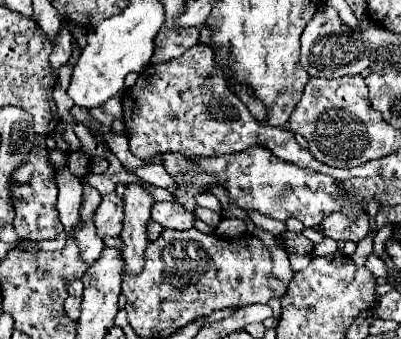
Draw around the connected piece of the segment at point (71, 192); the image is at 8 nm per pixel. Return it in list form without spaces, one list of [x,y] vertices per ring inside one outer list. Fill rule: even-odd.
[[[67,168],[65,170],[57,170],[57,184],[59,184],[57,210],[61,214],[61,222],[65,226],[65,232],[69,232],[77,224],[77,220],[79,220],[83,184]]]

